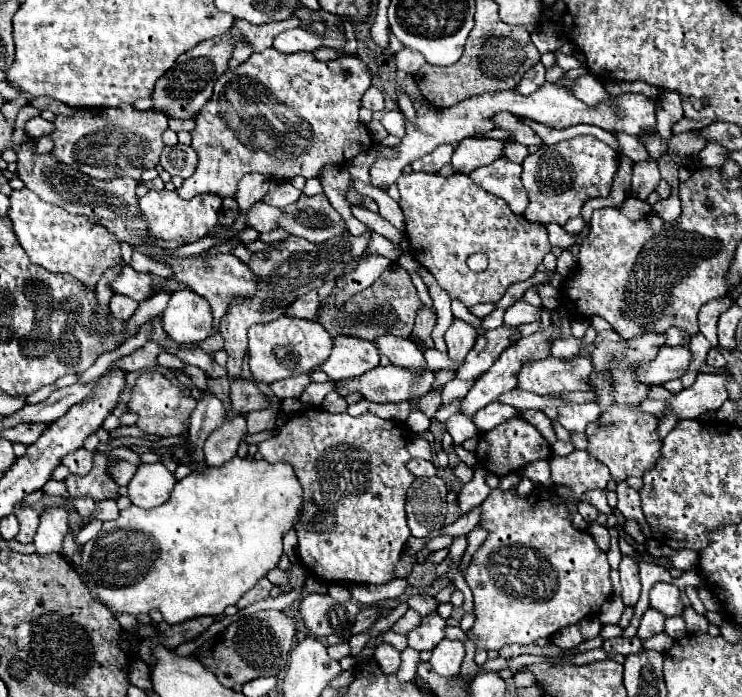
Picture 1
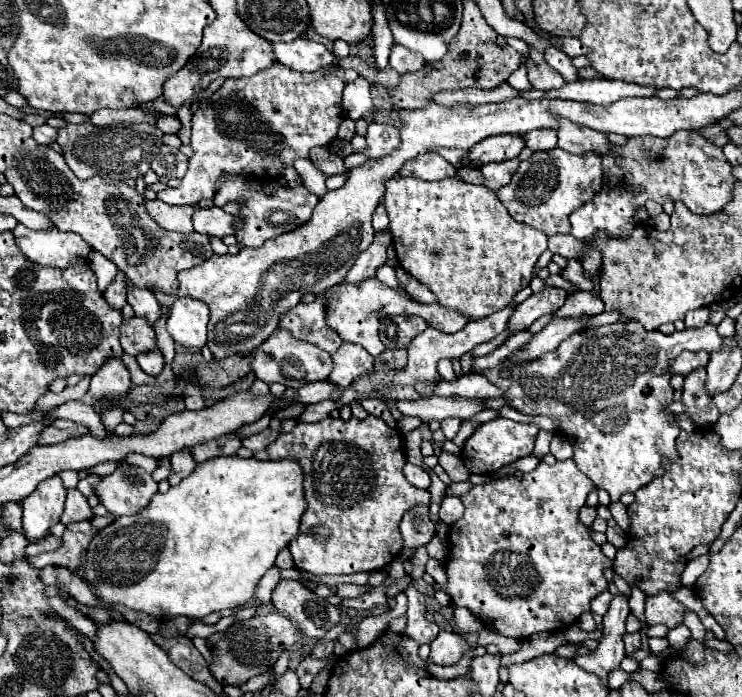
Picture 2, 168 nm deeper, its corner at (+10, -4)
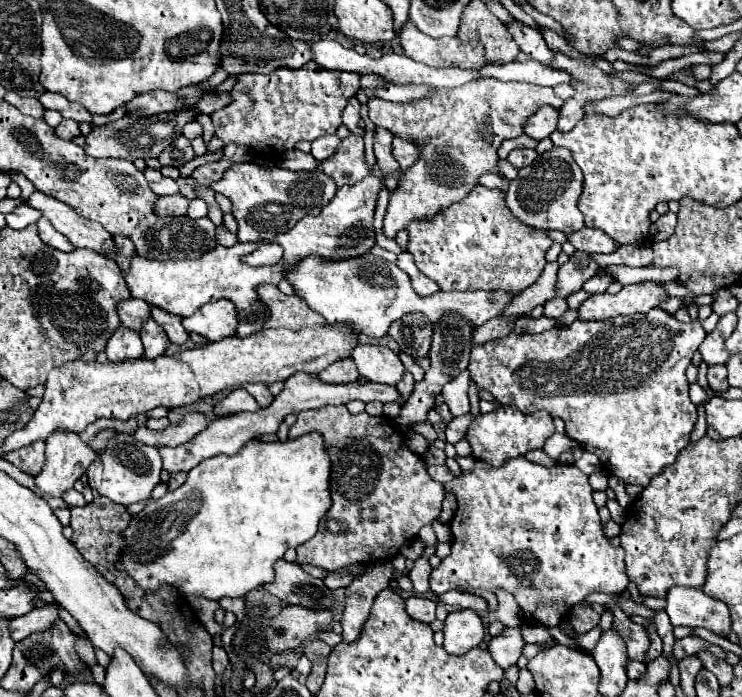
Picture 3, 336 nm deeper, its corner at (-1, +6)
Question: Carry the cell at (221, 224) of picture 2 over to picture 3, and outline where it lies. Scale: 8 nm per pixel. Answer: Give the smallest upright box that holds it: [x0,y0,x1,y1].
[187,198,207,218]

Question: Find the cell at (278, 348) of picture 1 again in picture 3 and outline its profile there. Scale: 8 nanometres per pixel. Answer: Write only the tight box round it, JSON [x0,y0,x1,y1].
[315,358,359,384]

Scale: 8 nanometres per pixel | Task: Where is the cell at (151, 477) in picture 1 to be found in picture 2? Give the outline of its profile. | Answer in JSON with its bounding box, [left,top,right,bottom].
[96,460,158,516]

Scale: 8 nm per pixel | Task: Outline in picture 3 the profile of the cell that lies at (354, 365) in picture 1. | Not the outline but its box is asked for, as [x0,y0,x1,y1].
[351,344,405,386]

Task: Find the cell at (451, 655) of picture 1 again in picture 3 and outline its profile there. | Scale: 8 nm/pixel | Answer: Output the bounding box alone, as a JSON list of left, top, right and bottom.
[443,610,485,656]

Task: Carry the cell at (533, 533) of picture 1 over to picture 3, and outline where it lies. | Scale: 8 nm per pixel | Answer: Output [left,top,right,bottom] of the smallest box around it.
[431,456,627,626]

